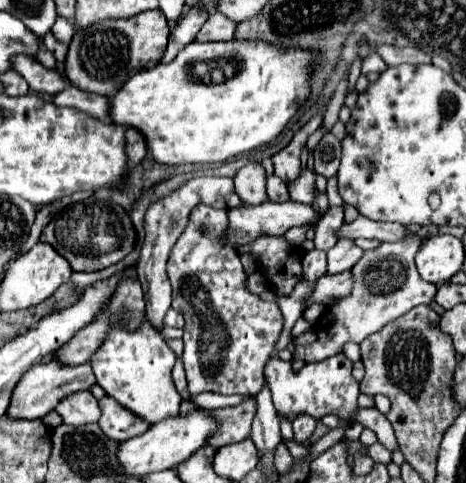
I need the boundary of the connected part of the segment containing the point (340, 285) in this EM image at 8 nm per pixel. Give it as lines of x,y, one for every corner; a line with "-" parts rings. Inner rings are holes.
342,272
342,274
324,274
316,280
312,294
306,298
306,306
310,306
312,302
322,302
324,306
330,306
330,296
342,298
344,294
348,294
348,290
352,290
352,276
350,272

